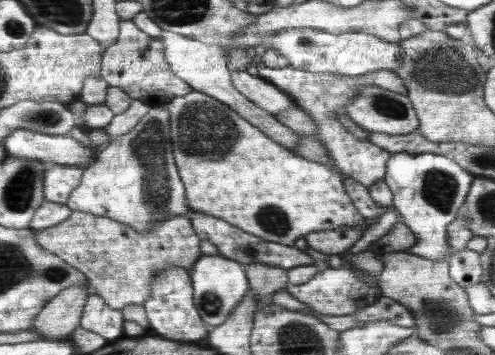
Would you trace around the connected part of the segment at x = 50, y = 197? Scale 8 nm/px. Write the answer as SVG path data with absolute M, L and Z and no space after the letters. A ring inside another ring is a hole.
M47 165L44 171L43 197L47 202L66 205L72 190L80 184L82 174L83 169L80 167Z

